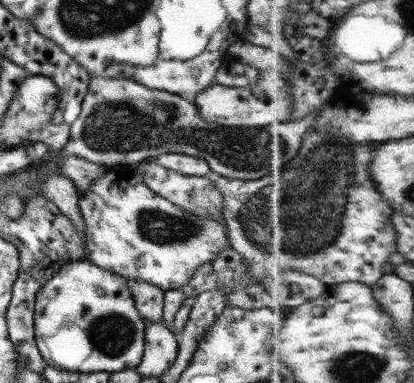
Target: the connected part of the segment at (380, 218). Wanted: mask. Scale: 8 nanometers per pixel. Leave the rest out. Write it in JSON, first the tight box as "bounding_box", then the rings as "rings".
{"bounding_box":[210,126,398,286],"rings":[[[328,126],[320,128],[320,130],[311,129],[304,137],[303,144],[299,151],[299,154],[289,163],[286,170],[283,173],[269,173],[267,176],[263,176],[258,180],[247,181],[228,179],[220,175],[210,174],[211,182],[215,185],[215,188],[222,194],[223,206],[222,218],[226,227],[226,238],[230,242],[230,247],[242,256],[246,266],[246,276],[250,276],[253,279],[259,279],[264,276],[269,276],[274,272],[283,272],[283,270],[298,270],[299,272],[306,272],[317,276],[319,280],[323,280],[326,285],[341,284],[343,282],[364,282],[369,286],[374,286],[378,281],[381,281],[384,275],[384,266],[389,262],[391,254],[395,254],[398,251],[398,232],[394,225],[392,217],[394,216],[394,208],[391,208],[390,202],[383,198],[381,191],[377,189],[377,183],[374,182],[373,174],[370,174],[370,166],[373,164],[373,156],[379,148],[380,144],[373,145],[361,145],[357,146],[357,158],[355,158],[355,144],[349,146],[349,140],[341,139],[341,136],[331,136],[327,134],[330,132]]]}

